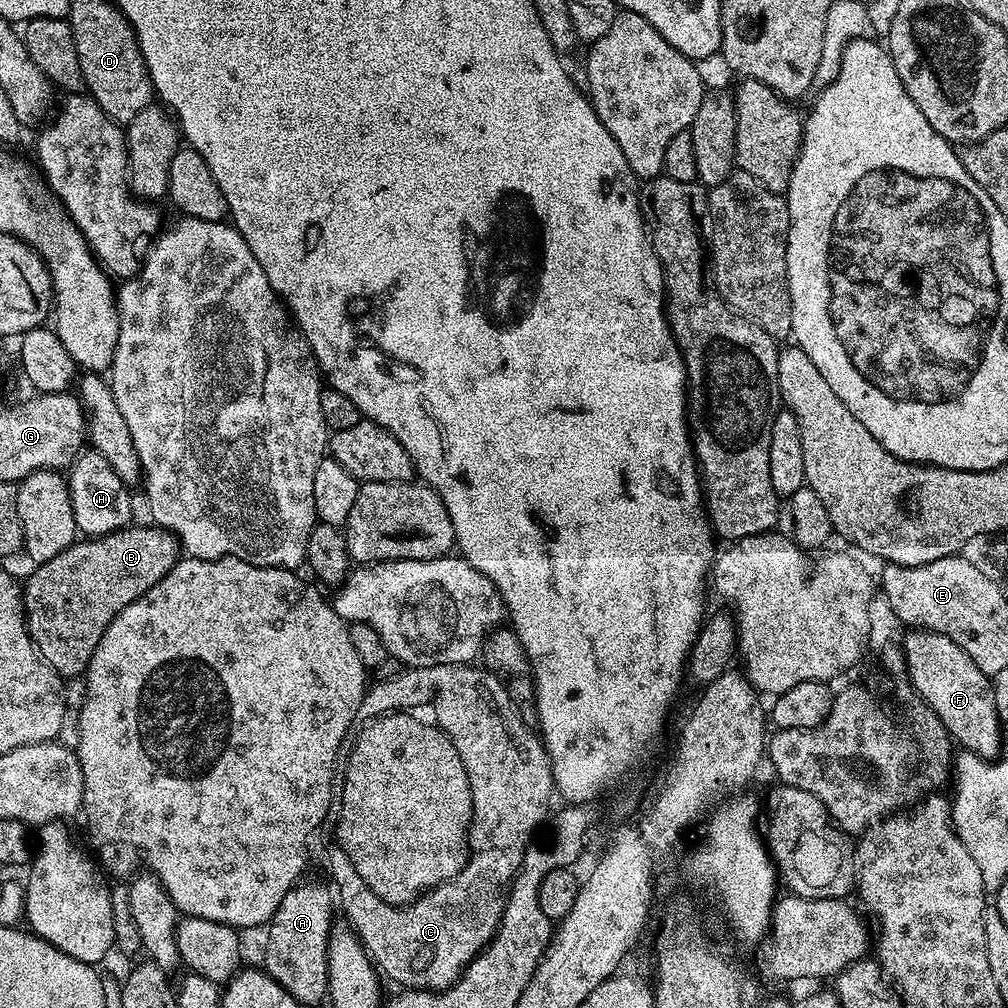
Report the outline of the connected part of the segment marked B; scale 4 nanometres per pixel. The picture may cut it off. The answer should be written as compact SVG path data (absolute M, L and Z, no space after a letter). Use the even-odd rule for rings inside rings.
M125 526L117 532L104 536L77 539L62 554L50 558L45 564L35 565L22 584L24 594L24 618L28 621L28 632L44 661L61 677L79 677L87 669L90 658L98 646L100 636L114 622L114 618L126 606L130 606L146 590L150 590L168 571L176 565L182 549L180 541L165 528L132 528Z

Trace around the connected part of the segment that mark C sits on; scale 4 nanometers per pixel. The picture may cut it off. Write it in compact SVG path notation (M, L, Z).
M443 664L429 668L408 668L400 675L373 683L365 691L364 700L358 706L357 721L367 722L378 716L386 716L397 710L420 710L423 704L436 700L435 723L445 732L462 758L462 766L470 782L472 795L472 825L468 827L470 855L464 868L453 880L447 880L430 892L425 892L410 904L397 906L388 904L354 870L354 862L335 842L315 849L314 860L324 864L326 871L336 883L334 896L338 908L348 915L347 923L360 937L360 943L368 951L372 963L385 977L389 976L404 990L443 990L452 987L476 956L488 947L500 928L500 920L508 906L512 883L520 873L530 838L537 835L536 827L548 816L548 803L554 800L552 767L548 753L544 751L541 737L531 727L523 724L522 718L510 702L505 681L480 666L466 664Z

